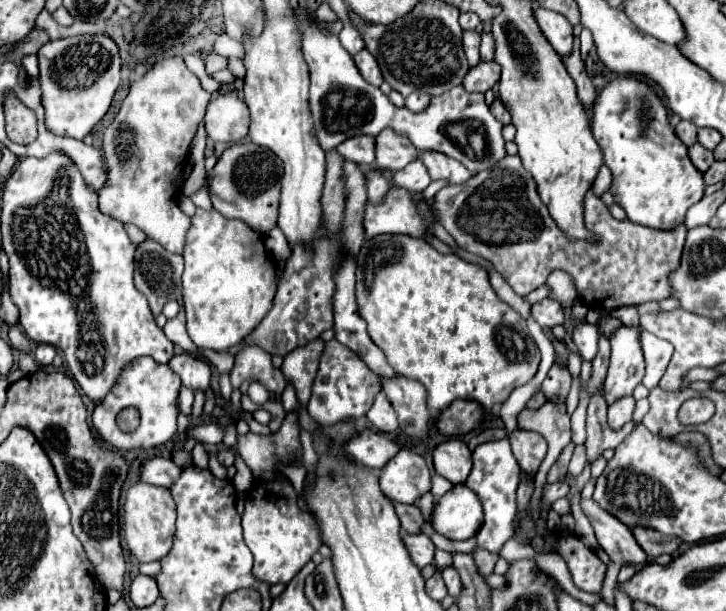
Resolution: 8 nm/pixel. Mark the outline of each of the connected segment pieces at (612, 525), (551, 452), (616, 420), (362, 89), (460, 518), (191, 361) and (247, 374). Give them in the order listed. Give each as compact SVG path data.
M582 497L580 507L582 507L584 515L590 519L600 547L612 559L606 581L604 581L604 595L608 595L614 589L614 581L616 581L616 575L618 575L622 563L624 561L644 563L646 553L642 553L642 549L638 549L638 543L634 541L634 535L630 533L630 529L626 525L622 525L622 521L618 521L612 513L602 509L592 497L590 499Z
M544 403L540 409L522 409L518 415L518 427L540 433L548 441L548 453L534 477L534 492L530 499L532 517L539 519L540 500L546 475L560 451L571 442L570 416L564 403Z
M624 397L622 401L616 401L612 407L608 407L608 425L612 429L622 429L624 423L632 421L634 415L634 397Z
M306 19L302 23L302 31L302 53L310 69L310 111L318 143L324 151L334 149L356 135L376 137L380 131L392 129L396 135L408 137L420 153L440 151L460 161L472 175L494 167L506 155L502 137L504 125L490 113L484 93L468 93L462 85L458 85L438 97L432 97L424 111L414 113L406 107L396 107L378 87L364 81L352 55L340 45L336 35L320 31L316 23Z
M454 485L438 499L432 527L452 541L464 541L478 533L484 523L482 503L466 485Z
M178 353L170 359L168 363L182 379L182 385L192 389L192 391L206 391L210 387L210 367L208 363L188 355L188 353Z
M254 345L246 347L242 353L236 355L234 367L230 371L230 383L234 389L240 389L240 385L248 379L262 383L268 393L282 395L284 391L282 371L272 365L270 353L256 349Z

